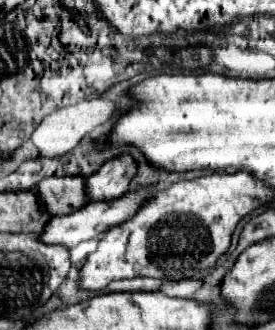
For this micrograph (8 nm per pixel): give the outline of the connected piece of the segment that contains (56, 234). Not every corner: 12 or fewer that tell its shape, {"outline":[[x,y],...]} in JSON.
{"outline":[[144,190],[54,216],[42,244],[74,248],[130,218]]}

